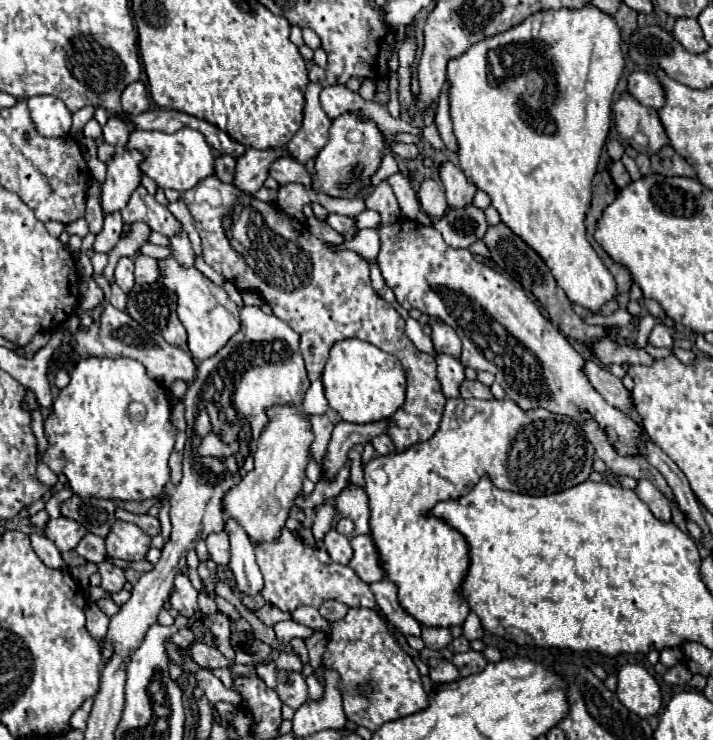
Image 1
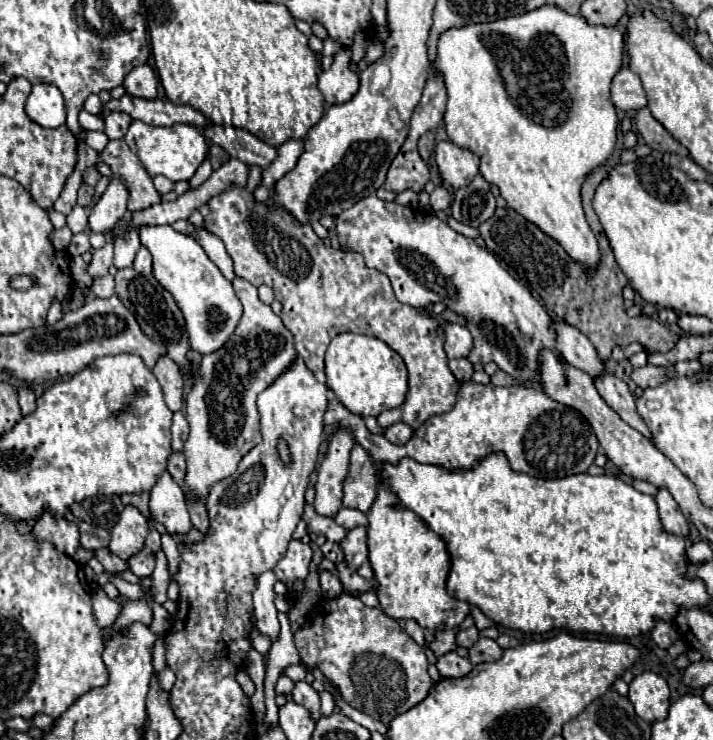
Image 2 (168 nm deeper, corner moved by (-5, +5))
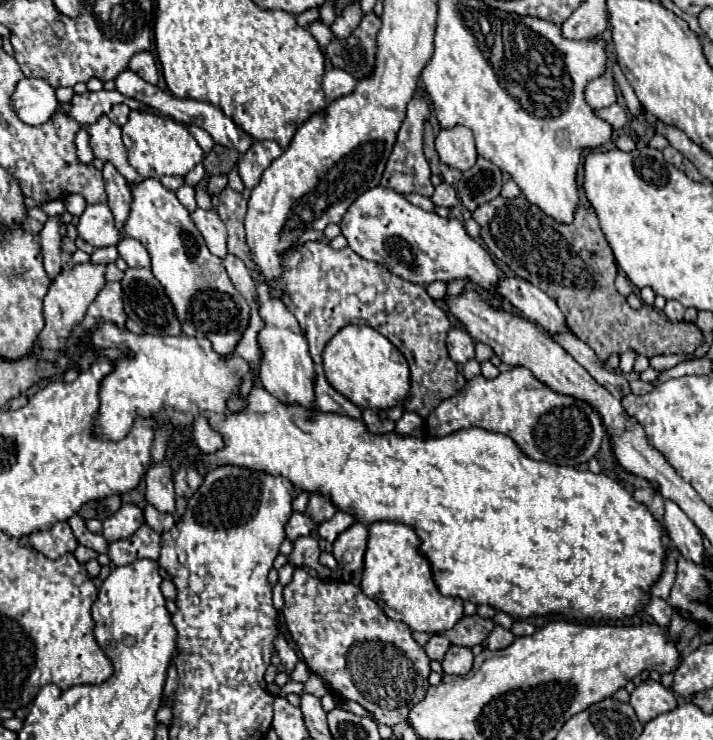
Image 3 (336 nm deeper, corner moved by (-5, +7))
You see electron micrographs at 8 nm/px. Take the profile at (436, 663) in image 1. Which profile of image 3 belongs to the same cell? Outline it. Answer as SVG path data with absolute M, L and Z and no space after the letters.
M452 645L442 659L442 669L446 675L466 675L472 669L474 655L468 647Z

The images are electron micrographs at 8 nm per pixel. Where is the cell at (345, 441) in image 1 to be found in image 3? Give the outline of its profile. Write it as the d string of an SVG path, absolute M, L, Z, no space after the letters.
M310 493L310 501L308 501L308 507L306 507L304 513L308 517L312 517L320 525L320 523L328 521L336 513L336 505L332 503L332 499L328 495Z

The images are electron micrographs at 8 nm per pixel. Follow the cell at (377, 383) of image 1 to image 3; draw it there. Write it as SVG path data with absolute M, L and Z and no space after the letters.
M346 325L342 327L324 349L324 371L328 383L344 393L362 411L382 411L402 405L410 389L410 373L404 355L376 329L368 325Z

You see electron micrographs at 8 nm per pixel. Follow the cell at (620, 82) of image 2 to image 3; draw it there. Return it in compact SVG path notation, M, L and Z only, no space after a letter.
M602 75L586 85L586 101L592 109L604 109L616 103L616 81L608 75Z

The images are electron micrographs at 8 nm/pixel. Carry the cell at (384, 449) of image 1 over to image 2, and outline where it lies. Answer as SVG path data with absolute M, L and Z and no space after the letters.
M394 423L394 425L390 425L384 431L384 437L390 443L394 443L394 445L404 445L412 437L412 433L414 433L414 429L410 425L406 425L406 423Z

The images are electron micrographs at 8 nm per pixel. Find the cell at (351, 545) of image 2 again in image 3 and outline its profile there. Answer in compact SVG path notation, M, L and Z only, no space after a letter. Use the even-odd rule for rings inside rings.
M354 523L350 529L346 529L344 533L338 535L336 543L334 543L334 551L332 555L336 557L338 565L342 569L348 569L350 573L360 573L364 567L364 553L366 553L366 541L368 541L368 527L364 523ZM350 551L352 553L352 563L344 561L344 553Z

